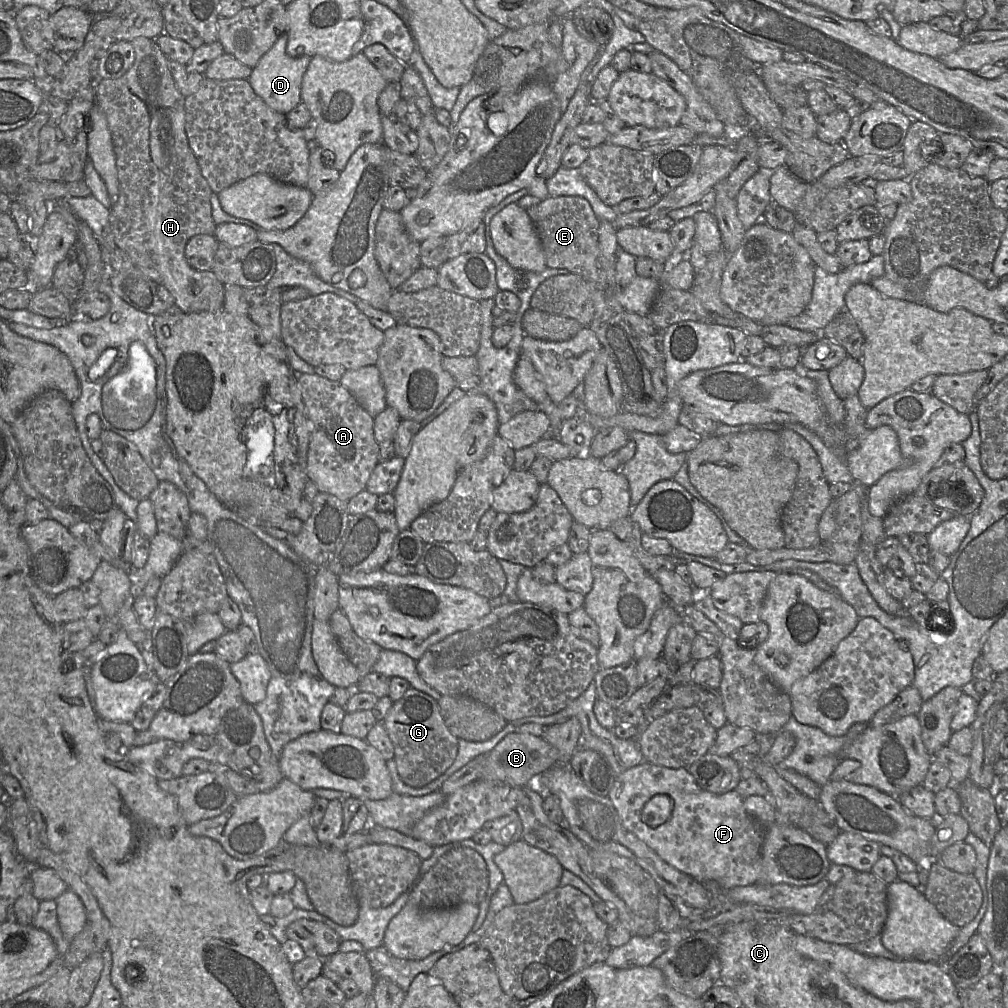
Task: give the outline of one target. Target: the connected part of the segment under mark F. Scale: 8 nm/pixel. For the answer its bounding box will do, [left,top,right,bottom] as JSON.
[607,761,765,891]

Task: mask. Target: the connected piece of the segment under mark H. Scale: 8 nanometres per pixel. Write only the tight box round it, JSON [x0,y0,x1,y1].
[95,37,225,313]

